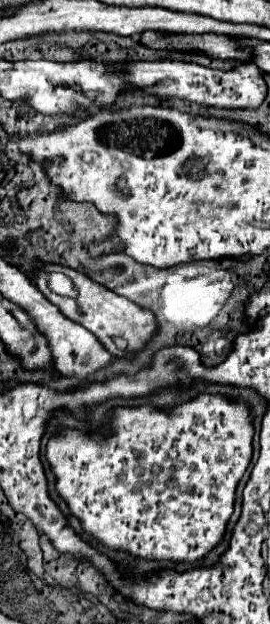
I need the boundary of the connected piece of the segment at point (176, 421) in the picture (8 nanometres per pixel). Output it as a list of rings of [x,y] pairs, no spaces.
[[[199,395],[195,401],[183,403],[179,407],[175,407],[173,411],[165,413],[165,411],[155,411],[149,405],[143,407],[121,407],[113,411],[111,417],[111,427],[113,431],[109,431],[107,427],[103,427],[99,431],[99,435],[95,437],[85,437],[79,431],[71,431],[65,429],[61,431],[57,437],[53,437],[47,445],[47,459],[53,467],[53,473],[57,477],[57,491],[61,493],[61,497],[65,501],[69,501],[69,507],[73,511],[73,515],[83,523],[83,529],[97,537],[103,545],[111,547],[111,549],[119,549],[119,551],[129,551],[137,557],[145,557],[145,559],[157,559],[157,561],[197,561],[203,555],[207,555],[221,539],[225,533],[225,525],[233,513],[233,503],[235,503],[235,489],[239,479],[243,477],[249,461],[251,461],[251,439],[253,439],[253,425],[251,425],[251,417],[249,417],[249,409],[243,403],[231,403],[225,401],[225,397],[221,395]]]

